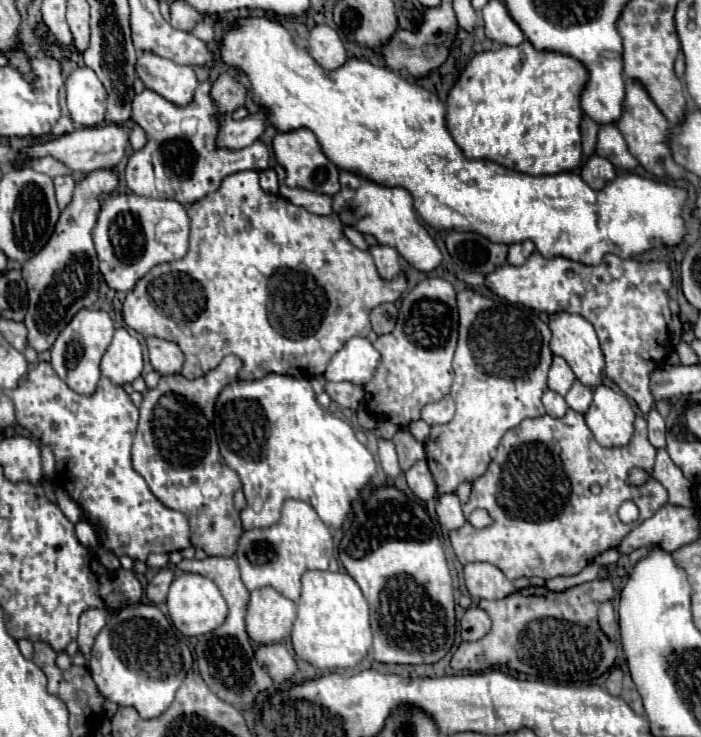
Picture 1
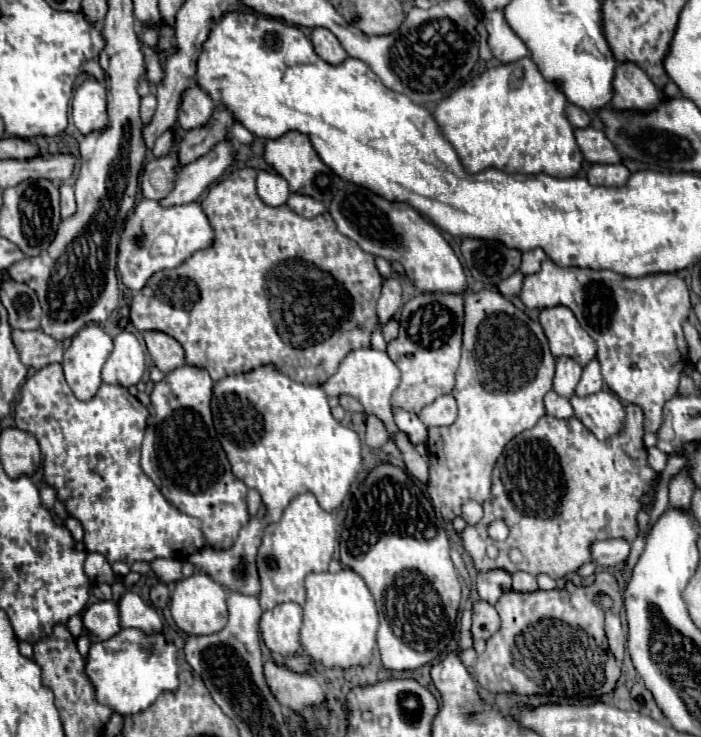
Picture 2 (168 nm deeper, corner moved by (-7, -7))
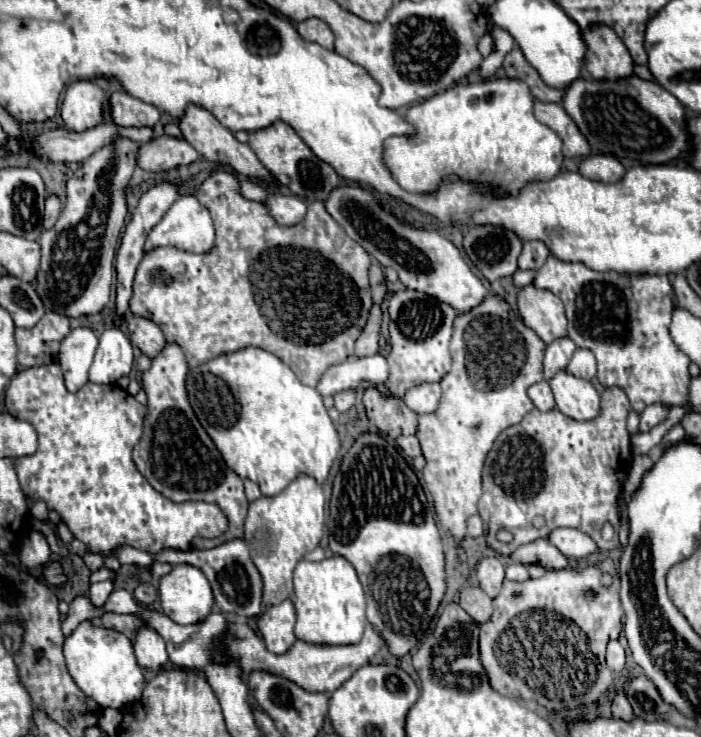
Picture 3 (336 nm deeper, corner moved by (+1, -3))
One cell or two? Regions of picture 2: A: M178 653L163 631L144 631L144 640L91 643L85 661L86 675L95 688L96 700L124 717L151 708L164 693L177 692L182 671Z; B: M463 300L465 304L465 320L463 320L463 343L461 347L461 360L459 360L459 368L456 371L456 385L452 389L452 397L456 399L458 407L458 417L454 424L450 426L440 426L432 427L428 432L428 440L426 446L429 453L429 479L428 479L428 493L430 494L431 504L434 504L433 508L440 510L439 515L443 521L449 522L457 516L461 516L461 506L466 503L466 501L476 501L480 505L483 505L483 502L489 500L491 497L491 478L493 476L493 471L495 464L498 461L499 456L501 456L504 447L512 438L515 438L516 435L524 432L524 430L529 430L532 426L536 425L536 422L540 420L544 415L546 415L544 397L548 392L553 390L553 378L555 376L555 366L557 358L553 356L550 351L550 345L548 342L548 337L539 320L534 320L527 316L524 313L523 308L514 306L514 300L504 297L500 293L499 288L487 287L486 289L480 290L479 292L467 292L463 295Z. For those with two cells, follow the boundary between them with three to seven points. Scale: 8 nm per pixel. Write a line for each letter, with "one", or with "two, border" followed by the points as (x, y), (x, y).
A: one
B: one

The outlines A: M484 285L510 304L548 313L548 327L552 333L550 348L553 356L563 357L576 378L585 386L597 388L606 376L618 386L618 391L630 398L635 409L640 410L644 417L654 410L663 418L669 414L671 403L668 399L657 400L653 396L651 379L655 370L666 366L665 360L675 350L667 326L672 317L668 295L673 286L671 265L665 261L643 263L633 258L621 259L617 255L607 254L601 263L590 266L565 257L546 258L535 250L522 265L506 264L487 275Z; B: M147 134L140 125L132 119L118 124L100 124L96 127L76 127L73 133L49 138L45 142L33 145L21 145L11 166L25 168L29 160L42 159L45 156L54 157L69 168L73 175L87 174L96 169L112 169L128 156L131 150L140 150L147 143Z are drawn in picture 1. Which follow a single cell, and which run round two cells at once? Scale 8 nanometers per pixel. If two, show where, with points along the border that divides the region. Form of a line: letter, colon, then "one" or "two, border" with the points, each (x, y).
A: two, border (549, 314), (556, 310), (580, 314), (592, 326), (596, 333), (603, 359), (604, 375)
B: two, border (119, 125), (124, 125), (130, 129), (128, 138), (129, 149)

